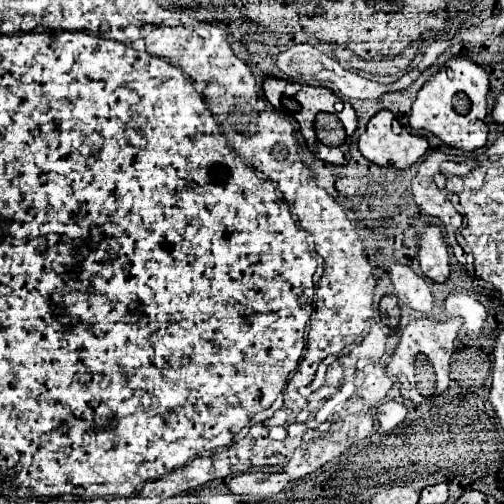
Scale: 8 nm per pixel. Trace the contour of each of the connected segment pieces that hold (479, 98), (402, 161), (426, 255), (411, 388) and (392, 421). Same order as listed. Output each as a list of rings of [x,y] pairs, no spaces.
[[[468,57],[450,59],[448,65],[418,91],[410,113],[410,127],[430,131],[442,139],[444,145],[466,153],[482,149],[488,141],[488,91],[488,75],[480,65],[472,63]]]
[[[380,111],[380,113],[376,113],[370,119],[366,131],[360,137],[358,149],[374,165],[380,165],[380,167],[396,167],[396,169],[410,169],[428,151],[428,141],[424,137],[412,135],[406,127],[402,127],[398,123],[398,119],[396,119],[394,113]]]
[[[420,221],[416,229],[422,231],[420,249],[418,249],[418,261],[422,273],[436,283],[444,283],[450,275],[450,261],[448,261],[448,249],[442,239],[440,227]]]
[[[424,317],[400,329],[400,343],[396,347],[396,353],[390,357],[390,363],[386,369],[398,379],[400,395],[412,405],[420,407],[422,403],[426,403],[426,399],[442,395],[448,389],[450,359],[454,353],[454,341],[456,341],[460,325],[462,325],[460,319],[436,323]]]
[[[388,401],[384,405],[378,407],[378,423],[382,427],[382,431],[390,433],[394,427],[398,427],[404,419],[406,419],[406,405],[402,403],[394,403],[394,401]]]

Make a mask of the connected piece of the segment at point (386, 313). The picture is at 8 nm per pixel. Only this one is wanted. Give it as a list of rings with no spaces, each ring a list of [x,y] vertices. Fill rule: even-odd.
[[[394,295],[382,297],[382,301],[380,301],[380,317],[382,317],[382,323],[386,327],[390,327],[392,331],[398,329],[398,323],[400,323],[400,307],[398,307],[398,299]]]

